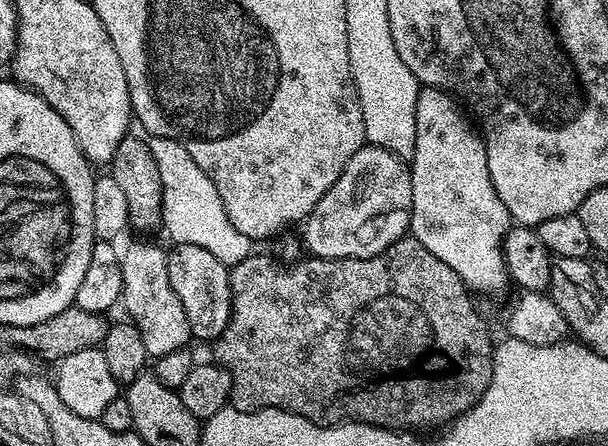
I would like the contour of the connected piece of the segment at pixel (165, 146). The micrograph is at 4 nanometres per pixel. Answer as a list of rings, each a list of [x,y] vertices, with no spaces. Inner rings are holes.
[[[148,135],[148,149],[158,169],[160,184],[164,190],[160,200],[163,230],[168,230],[173,244],[196,245],[198,249],[206,249],[206,253],[214,253],[218,261],[231,265],[242,261],[247,255],[253,254],[253,240],[246,238],[226,217],[222,199],[214,189],[214,183],[198,165],[194,165],[194,157],[186,153],[186,149],[178,141],[163,139],[157,135]]]

